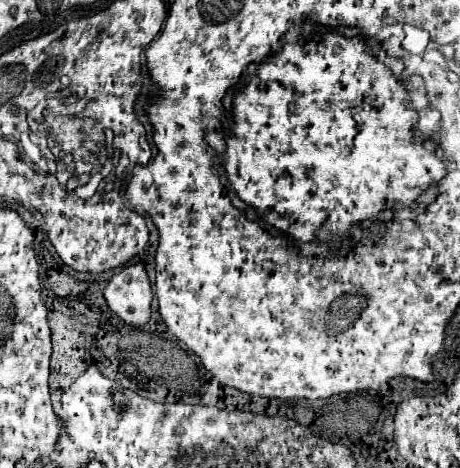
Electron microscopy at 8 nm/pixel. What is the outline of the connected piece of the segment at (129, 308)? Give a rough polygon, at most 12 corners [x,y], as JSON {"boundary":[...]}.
{"boundary":[[143,266],[121,268],[105,286],[111,312],[131,326],[151,316]]}

